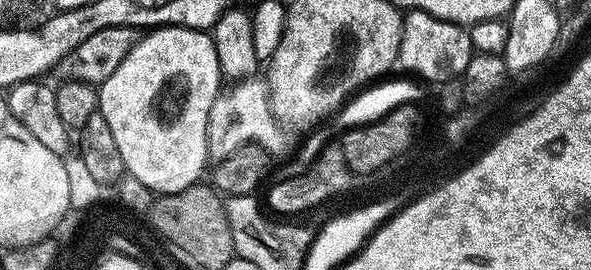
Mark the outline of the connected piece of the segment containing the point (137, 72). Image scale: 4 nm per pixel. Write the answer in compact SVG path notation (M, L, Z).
M155 27L138 41L128 58L116 66L98 88L98 111L116 137L120 158L124 158L127 173L139 179L154 194L167 196L190 188L203 179L202 171L208 168L207 139L209 111L220 95L218 83L224 77L218 59L214 37L209 31L185 27Z

